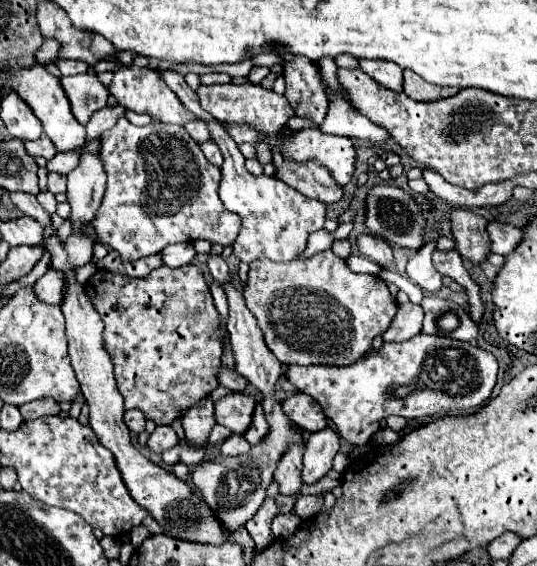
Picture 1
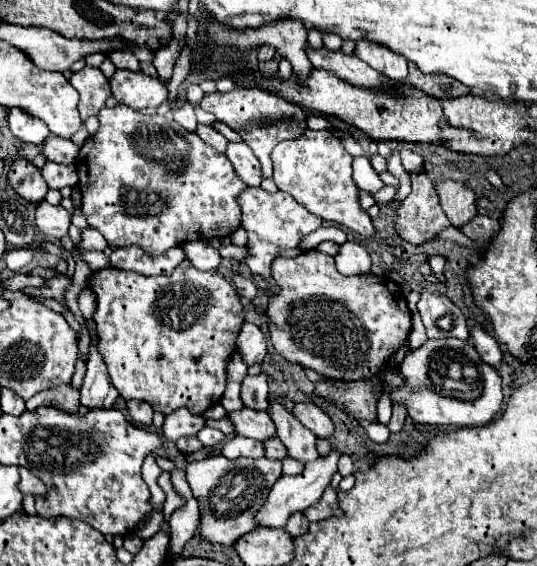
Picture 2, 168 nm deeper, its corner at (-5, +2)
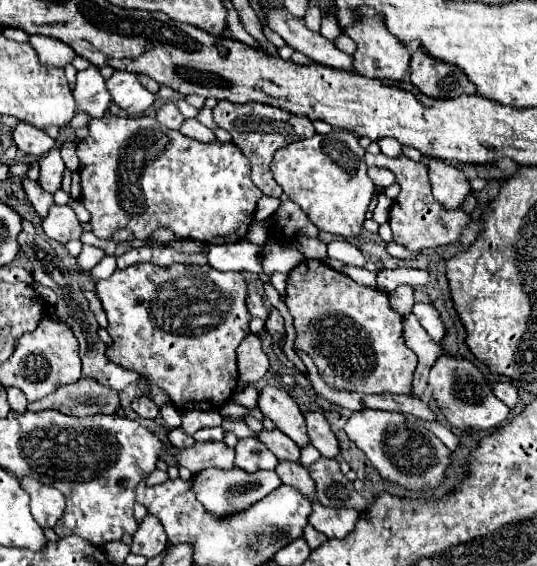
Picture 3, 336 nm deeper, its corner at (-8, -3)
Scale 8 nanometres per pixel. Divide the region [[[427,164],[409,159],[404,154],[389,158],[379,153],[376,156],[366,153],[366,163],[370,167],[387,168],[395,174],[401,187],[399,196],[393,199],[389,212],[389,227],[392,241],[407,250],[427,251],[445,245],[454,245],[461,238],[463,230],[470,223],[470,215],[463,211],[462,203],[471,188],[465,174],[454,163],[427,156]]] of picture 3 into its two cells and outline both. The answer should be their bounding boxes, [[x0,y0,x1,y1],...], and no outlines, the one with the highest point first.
[[366,153,470,251],[427,156,472,210]]

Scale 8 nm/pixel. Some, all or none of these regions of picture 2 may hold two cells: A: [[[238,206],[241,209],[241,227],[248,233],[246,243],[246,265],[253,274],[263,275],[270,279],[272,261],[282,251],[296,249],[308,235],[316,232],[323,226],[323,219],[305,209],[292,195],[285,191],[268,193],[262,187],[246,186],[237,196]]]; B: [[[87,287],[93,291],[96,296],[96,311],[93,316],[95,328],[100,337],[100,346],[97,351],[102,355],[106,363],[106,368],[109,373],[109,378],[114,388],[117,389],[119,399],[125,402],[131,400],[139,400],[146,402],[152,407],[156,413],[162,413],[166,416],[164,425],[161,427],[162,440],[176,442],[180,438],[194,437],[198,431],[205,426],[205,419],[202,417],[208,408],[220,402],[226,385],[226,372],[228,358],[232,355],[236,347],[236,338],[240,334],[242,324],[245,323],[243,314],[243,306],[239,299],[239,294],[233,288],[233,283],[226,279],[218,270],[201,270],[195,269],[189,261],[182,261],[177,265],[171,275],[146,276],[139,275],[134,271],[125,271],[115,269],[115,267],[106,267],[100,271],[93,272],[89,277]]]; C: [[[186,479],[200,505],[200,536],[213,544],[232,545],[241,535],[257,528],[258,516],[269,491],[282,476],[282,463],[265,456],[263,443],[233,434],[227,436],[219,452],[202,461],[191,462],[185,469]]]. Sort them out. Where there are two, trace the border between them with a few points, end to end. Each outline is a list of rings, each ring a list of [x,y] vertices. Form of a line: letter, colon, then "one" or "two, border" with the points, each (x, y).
A: one
B: two, border (166, 416), (176, 408), (181, 407), (184, 407), (192, 414), (199, 414), (201, 416)
C: two, border (218, 452), (228, 458), (245, 456), (256, 458), (260, 455), (264, 456)

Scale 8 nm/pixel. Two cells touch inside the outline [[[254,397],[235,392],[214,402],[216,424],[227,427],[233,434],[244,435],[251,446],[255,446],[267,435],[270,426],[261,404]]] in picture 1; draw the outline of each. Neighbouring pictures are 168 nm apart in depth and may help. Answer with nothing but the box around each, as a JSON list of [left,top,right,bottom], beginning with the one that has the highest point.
[[214,392,256,435],[244,403,270,446]]

